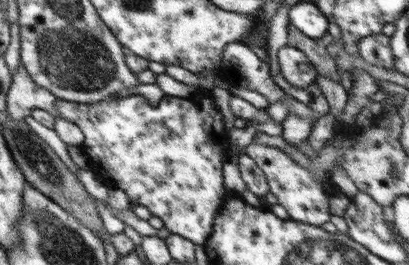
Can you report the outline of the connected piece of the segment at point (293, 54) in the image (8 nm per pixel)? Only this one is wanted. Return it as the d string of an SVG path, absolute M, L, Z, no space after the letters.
M285 45L281 47L277 56L282 76L293 87L306 89L315 82L319 75L308 57L295 46Z

